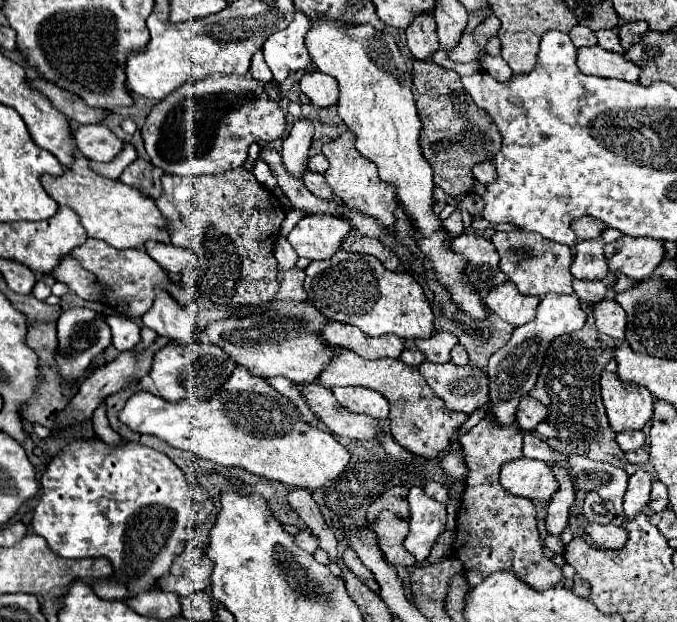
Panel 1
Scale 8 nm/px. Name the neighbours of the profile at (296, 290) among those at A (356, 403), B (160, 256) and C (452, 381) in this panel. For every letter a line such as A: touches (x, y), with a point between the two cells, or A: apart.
A: apart
B: apart
C: apart

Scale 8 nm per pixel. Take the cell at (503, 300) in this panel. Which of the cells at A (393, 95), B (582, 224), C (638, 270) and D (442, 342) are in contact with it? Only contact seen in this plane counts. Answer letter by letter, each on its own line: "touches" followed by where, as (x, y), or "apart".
A: touches (486, 306)
B: apart
C: apart
D: apart

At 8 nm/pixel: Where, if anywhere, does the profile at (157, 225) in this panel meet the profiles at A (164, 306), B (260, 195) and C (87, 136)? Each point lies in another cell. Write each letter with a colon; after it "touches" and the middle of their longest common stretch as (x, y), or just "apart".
A: apart
B: touches (166, 218)
C: touches (84, 156)

